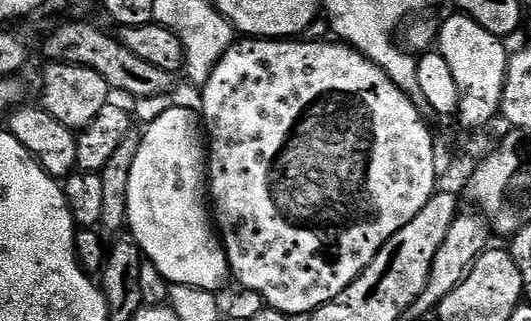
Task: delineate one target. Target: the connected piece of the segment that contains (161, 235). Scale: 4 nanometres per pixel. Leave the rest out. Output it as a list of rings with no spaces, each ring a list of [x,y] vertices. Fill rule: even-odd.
[[[177,105],[167,107],[159,119],[148,122],[141,133],[139,151],[135,155],[135,163],[131,167],[131,179],[127,187],[127,207],[129,208],[129,219],[127,222],[128,232],[139,243],[141,250],[145,252],[146,258],[157,270],[163,274],[170,283],[174,285],[186,285],[189,288],[199,288],[217,291],[221,284],[230,280],[229,260],[225,254],[225,247],[221,244],[220,236],[215,228],[215,222],[211,216],[211,202],[207,196],[207,141],[203,136],[203,121],[196,112],[193,113],[183,106]]]

